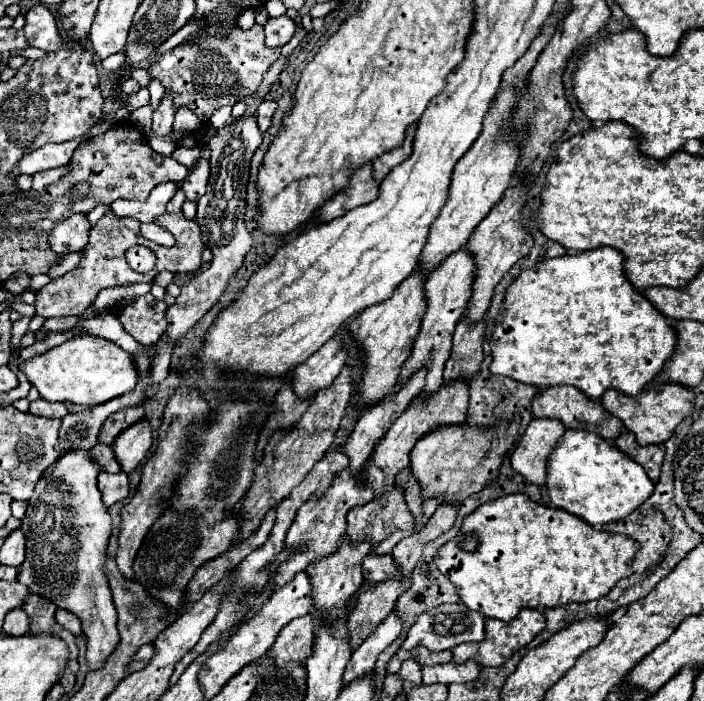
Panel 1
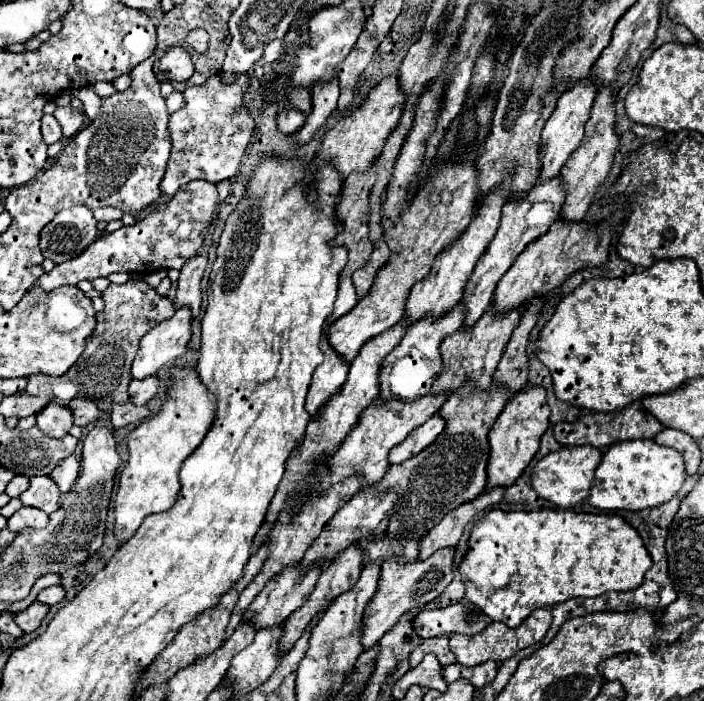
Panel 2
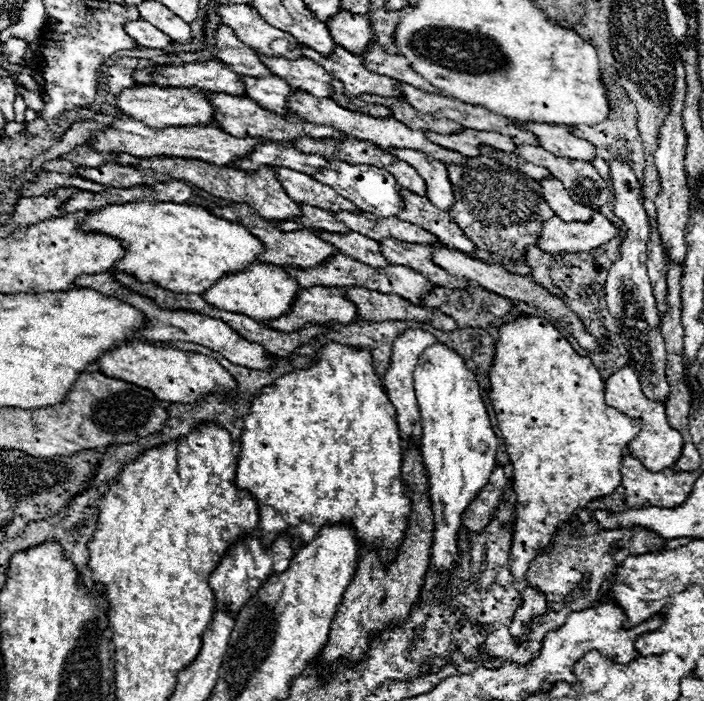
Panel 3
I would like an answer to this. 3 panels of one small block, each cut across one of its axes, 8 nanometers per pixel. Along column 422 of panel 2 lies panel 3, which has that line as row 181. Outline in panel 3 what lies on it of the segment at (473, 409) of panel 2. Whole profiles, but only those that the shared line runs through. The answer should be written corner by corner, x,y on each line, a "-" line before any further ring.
488,156
468,158
464,166
446,164
446,170
454,190
454,204
448,214
476,244
474,258
496,262
522,276
530,274
530,268
524,262
524,248
536,244
542,220
554,216
542,198
540,184

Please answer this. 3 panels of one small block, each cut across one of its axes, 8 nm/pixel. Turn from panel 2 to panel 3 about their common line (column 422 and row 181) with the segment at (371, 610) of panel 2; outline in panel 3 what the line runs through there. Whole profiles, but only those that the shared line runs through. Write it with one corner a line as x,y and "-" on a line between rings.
516,146
516,156
540,164
548,168
548,172
558,178
564,188
568,188
572,200
580,200
580,204
588,204
590,208
606,206
614,200
614,192
606,180
600,178
596,168
590,162
570,160
570,158
558,158
552,152
540,148
540,146

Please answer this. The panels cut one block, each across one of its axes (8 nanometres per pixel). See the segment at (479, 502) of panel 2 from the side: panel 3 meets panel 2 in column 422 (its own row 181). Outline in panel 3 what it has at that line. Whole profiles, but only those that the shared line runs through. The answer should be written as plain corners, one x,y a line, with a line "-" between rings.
554,176
550,178
542,178
540,180
542,192
544,192
544,200
546,204
552,208
552,212
564,220
564,222
572,222
572,220
580,220
580,222
588,222
592,218
592,208
574,202
568,196
568,190
562,186
560,180
556,180

